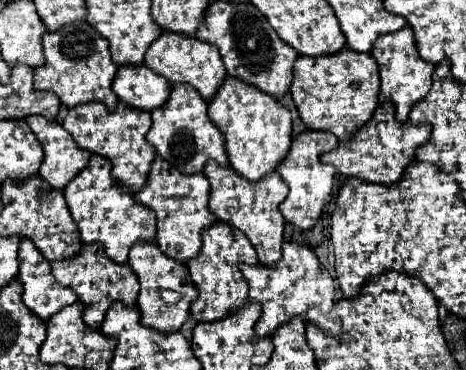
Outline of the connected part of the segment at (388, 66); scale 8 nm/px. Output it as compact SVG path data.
M408 25L392 35L384 35L384 39L378 39L376 47L372 49L372 57L376 59L378 69L380 69L380 103L386 103L386 101L394 103L396 121L406 123L412 105L424 99L430 91L432 73L434 73L432 63L424 63L420 59L412 29Z

